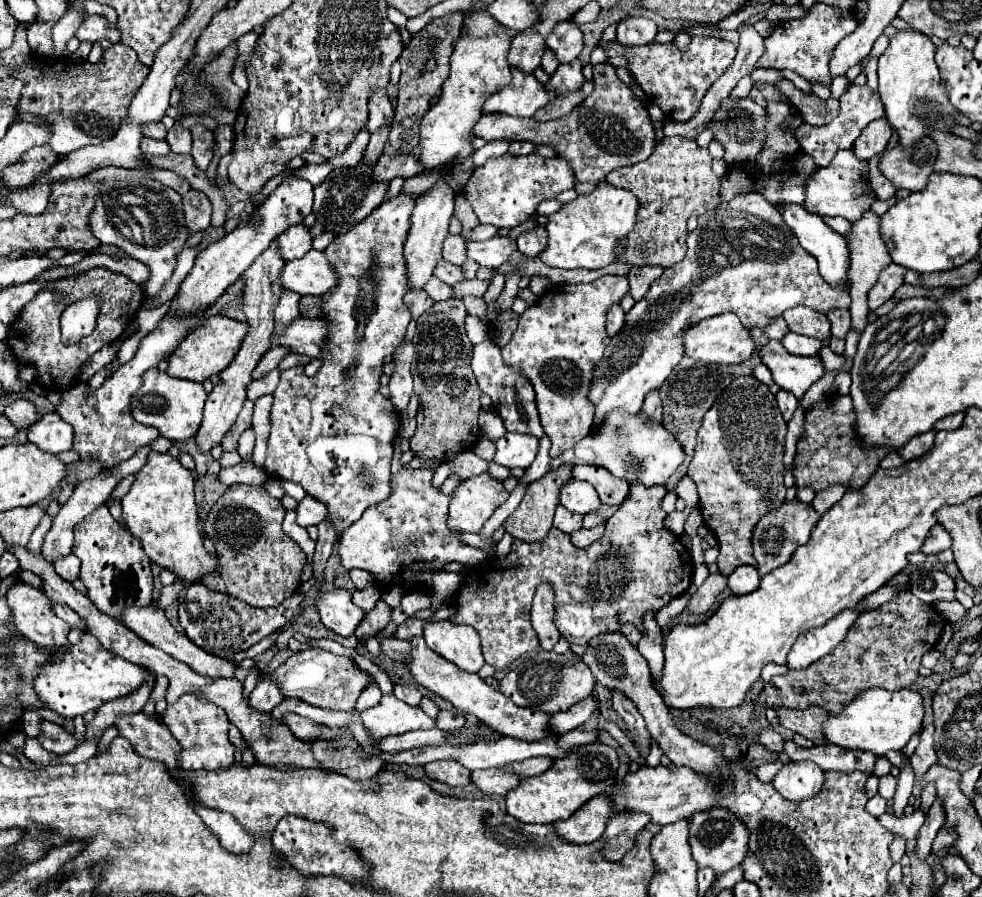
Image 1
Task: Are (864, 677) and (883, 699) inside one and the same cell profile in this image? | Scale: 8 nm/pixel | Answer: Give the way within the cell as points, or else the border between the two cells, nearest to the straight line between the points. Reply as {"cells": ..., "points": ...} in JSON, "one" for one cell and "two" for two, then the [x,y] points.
{"cells":"two","points":[[829,713],[835,715],[844,712],[845,706],[851,700],[856,699],[861,692],[867,691],[869,688],[882,688],[890,691],[913,688]]}

